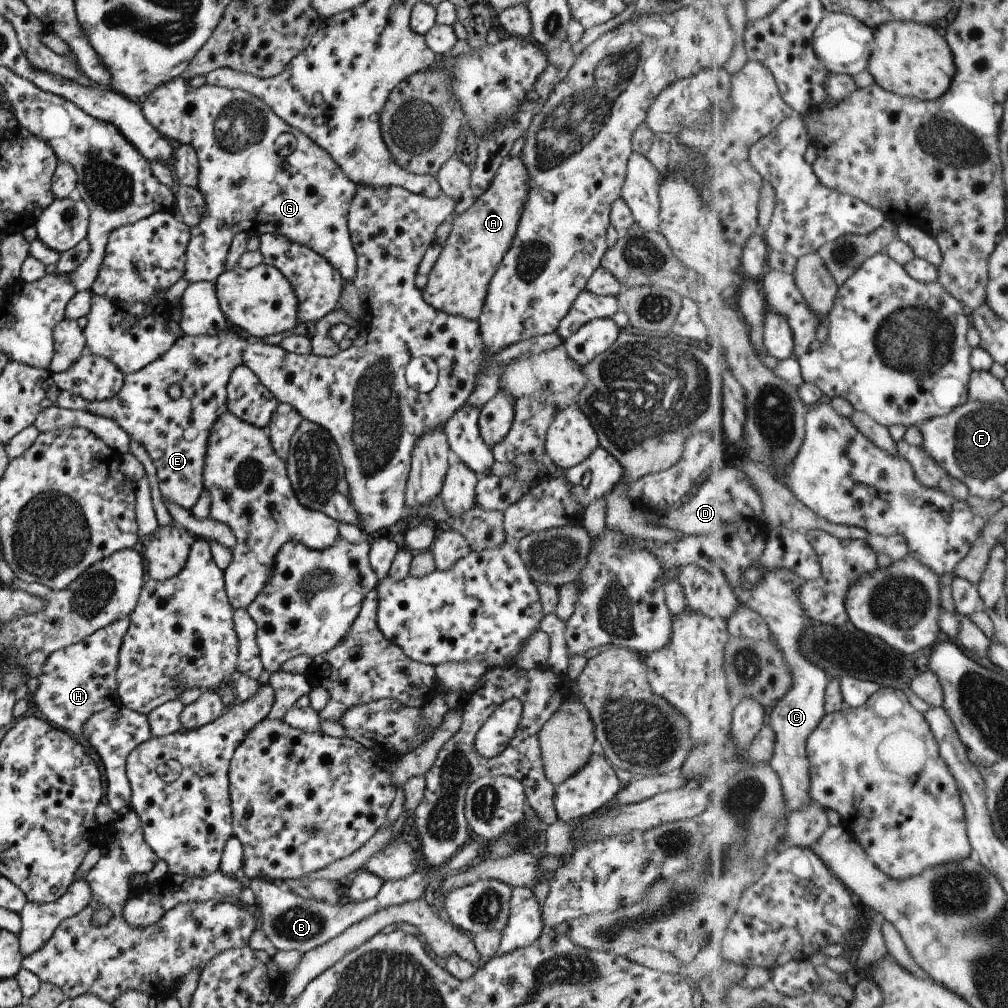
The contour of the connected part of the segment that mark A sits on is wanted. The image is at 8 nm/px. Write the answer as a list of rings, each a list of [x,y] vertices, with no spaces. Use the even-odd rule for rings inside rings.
[[[509,156],[502,161],[491,185],[462,214],[456,216],[452,214],[450,234],[438,260],[429,272],[426,286],[421,290],[422,298],[430,306],[444,312],[444,316],[460,315],[467,319],[478,320],[484,306],[488,283],[501,263],[503,254],[506,254],[511,245],[528,191],[529,174],[524,163],[520,157]]]

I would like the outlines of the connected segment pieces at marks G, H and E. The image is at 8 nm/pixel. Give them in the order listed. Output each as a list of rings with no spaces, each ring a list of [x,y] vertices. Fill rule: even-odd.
[[[180,76],[160,85],[155,91],[152,91],[140,105],[142,114],[144,114],[146,120],[162,134],[162,136],[166,137],[172,144],[190,145],[196,151],[199,160],[199,179],[197,187],[203,194],[204,200],[207,202],[207,214],[194,228],[191,228],[191,239],[189,240],[185,254],[186,262],[183,274],[186,280],[192,283],[196,281],[215,282],[220,274],[225,271],[225,262],[232,239],[236,236],[236,233],[244,231],[250,236],[254,235],[257,237],[264,233],[281,234],[291,241],[309,246],[312,250],[315,250],[318,254],[326,258],[334,268],[337,268],[346,282],[353,280],[357,269],[357,256],[351,241],[347,218],[350,201],[355,195],[357,184],[352,182],[344,174],[344,171],[332,160],[327,150],[318,146],[304,133],[300,134],[300,130],[290,126],[283,118],[280,118],[261,98],[242,89],[229,89],[208,83],[204,83],[199,87],[193,87],[188,80],[184,80],[184,78]]]
[[[128,617],[114,621],[84,640],[50,654],[37,676],[39,686],[32,696],[40,716],[55,727],[80,734],[91,714],[118,702],[116,669],[129,624]]]
[[[232,329],[221,330],[216,336],[210,335],[184,335],[180,334],[175,343],[168,349],[166,354],[157,358],[154,362],[147,364],[144,368],[127,374],[123,378],[122,388],[112,397],[105,401],[87,401],[81,396],[68,391],[61,391],[55,404],[63,409],[73,411],[84,411],[99,417],[104,417],[116,422],[122,430],[125,430],[130,438],[137,440],[144,446],[150,460],[157,468],[159,478],[159,489],[163,496],[163,501],[172,501],[182,505],[186,510],[198,502],[199,496],[204,489],[203,472],[205,456],[209,437],[215,422],[227,410],[227,384],[232,371],[243,364],[243,350],[249,342],[240,337]],[[172,384],[180,386],[182,394],[178,399],[172,399],[168,395],[168,388]],[[194,426],[198,430],[194,440],[186,440],[184,432]]]

